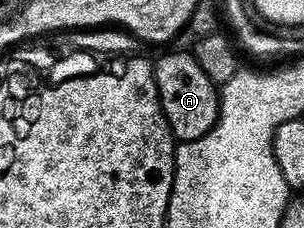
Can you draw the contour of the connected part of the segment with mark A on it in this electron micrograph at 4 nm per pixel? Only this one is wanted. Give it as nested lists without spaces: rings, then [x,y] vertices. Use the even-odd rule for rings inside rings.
[[[184,50],[171,51],[154,60],[160,108],[177,141],[197,140],[216,125],[216,117],[220,114],[218,88],[210,78],[206,78],[206,74],[202,74],[202,66],[195,56]]]

